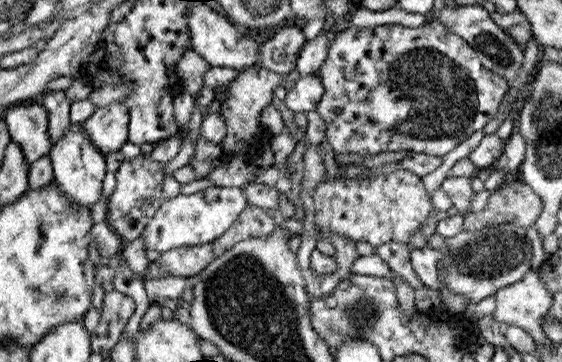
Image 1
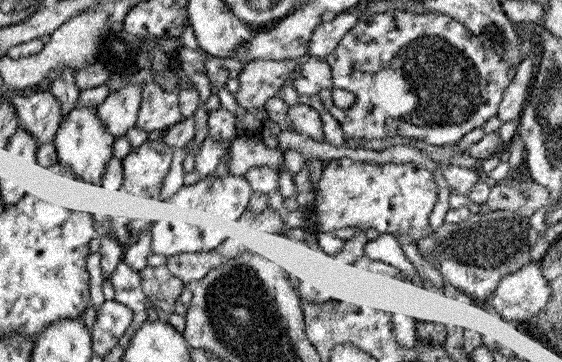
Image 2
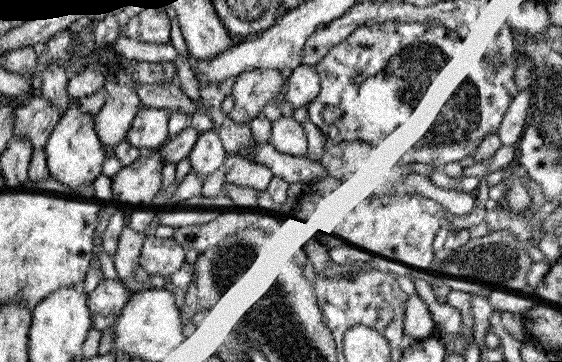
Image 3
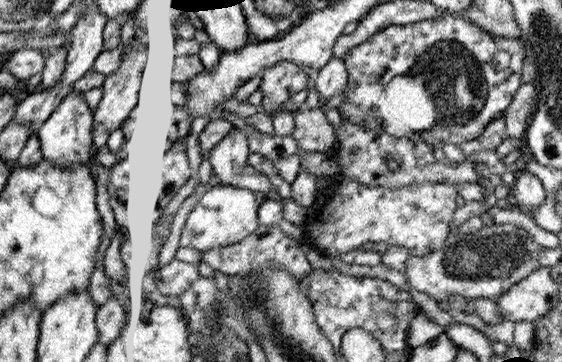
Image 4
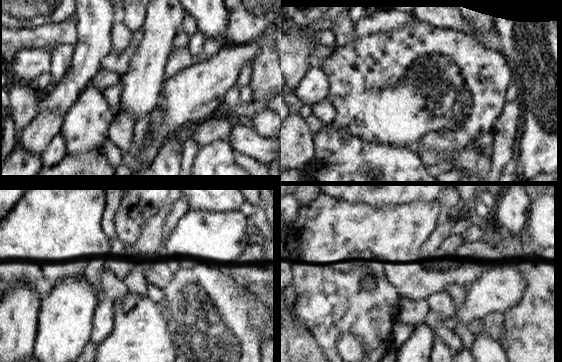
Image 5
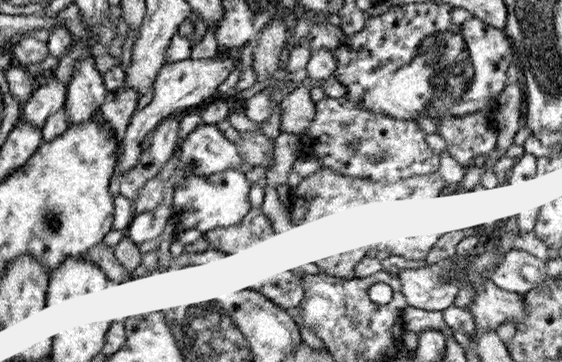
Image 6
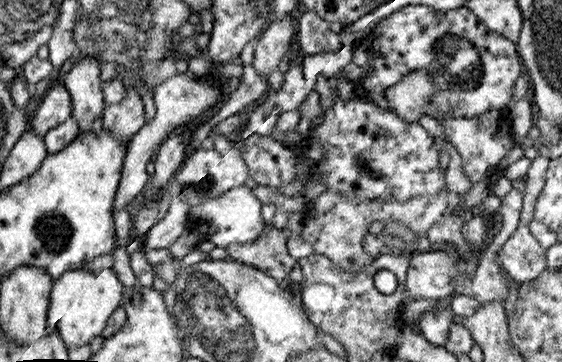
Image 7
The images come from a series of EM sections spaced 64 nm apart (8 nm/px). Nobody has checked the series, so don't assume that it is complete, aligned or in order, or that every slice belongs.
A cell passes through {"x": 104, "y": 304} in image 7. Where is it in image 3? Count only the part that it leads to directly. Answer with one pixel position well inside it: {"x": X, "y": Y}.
{"x": 60, "y": 324}

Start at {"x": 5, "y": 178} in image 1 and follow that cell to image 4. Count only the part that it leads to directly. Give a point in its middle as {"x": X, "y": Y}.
{"x": 10, "y": 143}

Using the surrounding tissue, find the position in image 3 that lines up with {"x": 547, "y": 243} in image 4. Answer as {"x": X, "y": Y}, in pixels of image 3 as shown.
{"x": 531, "y": 256}

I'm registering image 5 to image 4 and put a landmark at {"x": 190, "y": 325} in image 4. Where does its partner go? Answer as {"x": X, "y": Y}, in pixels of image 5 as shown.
{"x": 178, "y": 322}

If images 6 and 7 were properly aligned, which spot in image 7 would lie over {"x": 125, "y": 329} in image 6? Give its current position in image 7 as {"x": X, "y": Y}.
{"x": 126, "y": 310}

